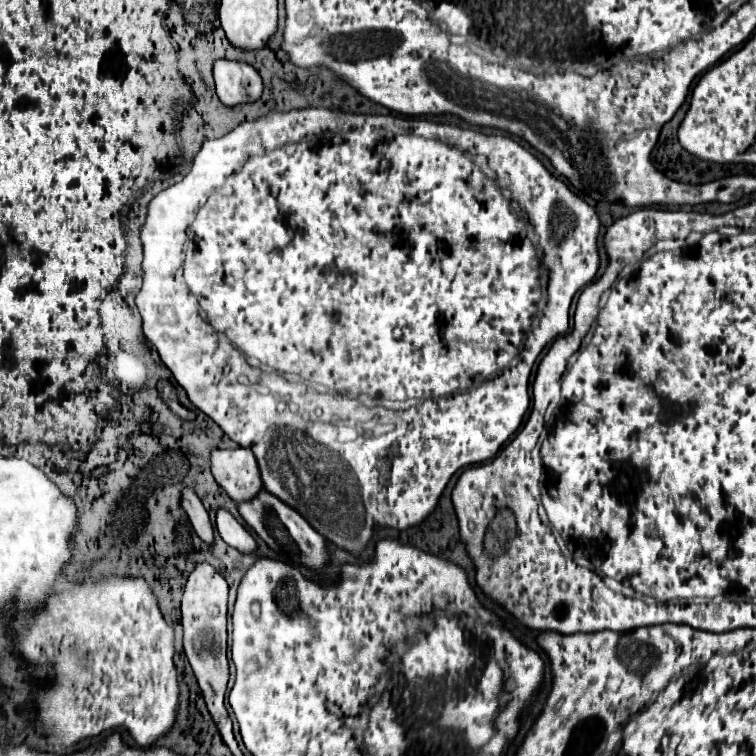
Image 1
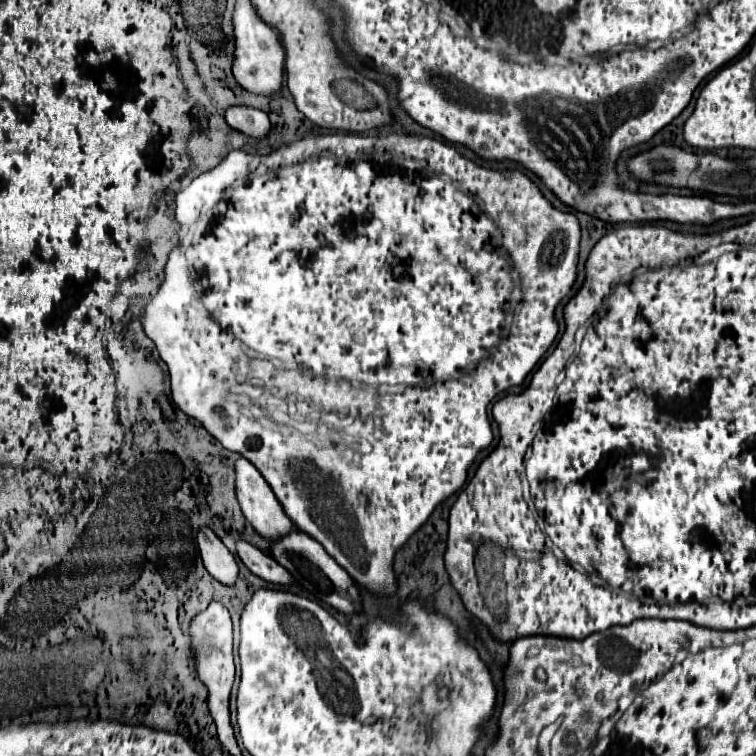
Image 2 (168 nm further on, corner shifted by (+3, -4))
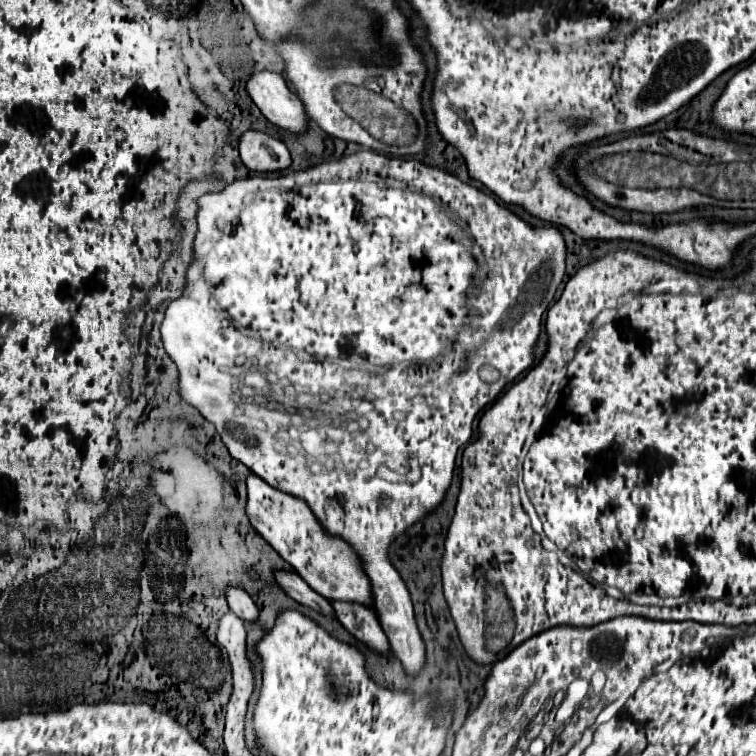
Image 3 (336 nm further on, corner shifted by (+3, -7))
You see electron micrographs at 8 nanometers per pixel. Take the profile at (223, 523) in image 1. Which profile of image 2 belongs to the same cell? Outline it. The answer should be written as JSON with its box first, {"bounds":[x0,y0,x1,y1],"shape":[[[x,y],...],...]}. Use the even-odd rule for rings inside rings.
{"bounds":[235,538,293,584],"shape":[[[237,538],[235,548],[237,548],[237,556],[241,558],[241,562],[259,578],[273,582],[273,584],[291,584],[293,582],[291,574],[283,566],[279,566],[269,554],[261,552],[257,546],[245,542],[243,538]]]}

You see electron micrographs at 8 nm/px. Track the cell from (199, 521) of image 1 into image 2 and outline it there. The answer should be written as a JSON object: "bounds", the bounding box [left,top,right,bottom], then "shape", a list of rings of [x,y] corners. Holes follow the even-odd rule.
{"bounds":[197,526,239,586],"shape":[[[201,526],[199,534],[197,534],[197,544],[199,544],[201,558],[203,558],[203,564],[209,570],[209,574],[227,586],[233,586],[237,572],[239,572],[235,556],[213,534],[213,530],[207,526]]]}

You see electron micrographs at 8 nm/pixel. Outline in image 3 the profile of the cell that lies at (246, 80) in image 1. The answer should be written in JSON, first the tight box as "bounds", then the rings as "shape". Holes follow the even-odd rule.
{"bounds":[239,131,291,173],"shape":[[[261,131],[243,133],[239,151],[245,167],[255,173],[283,171],[291,165],[291,155],[287,147],[279,139],[273,139]]]}

